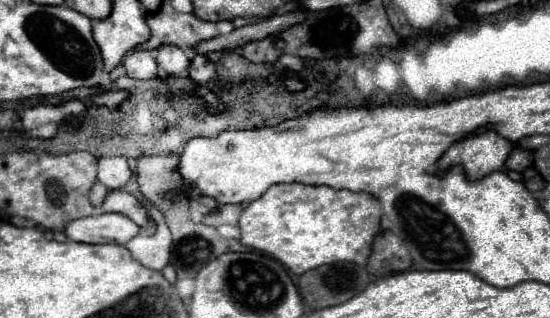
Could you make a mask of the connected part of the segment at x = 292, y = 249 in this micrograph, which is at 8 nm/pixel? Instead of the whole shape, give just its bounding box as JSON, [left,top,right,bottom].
[238,183,382,275]

